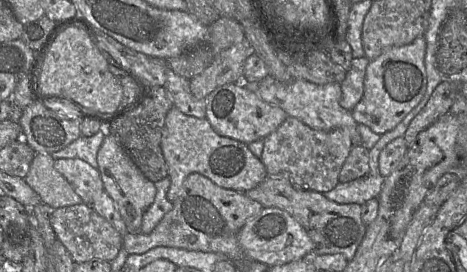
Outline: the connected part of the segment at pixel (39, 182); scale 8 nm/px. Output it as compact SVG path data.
M35 154L24 180L50 210L83 203L71 184L55 169L50 154Z

